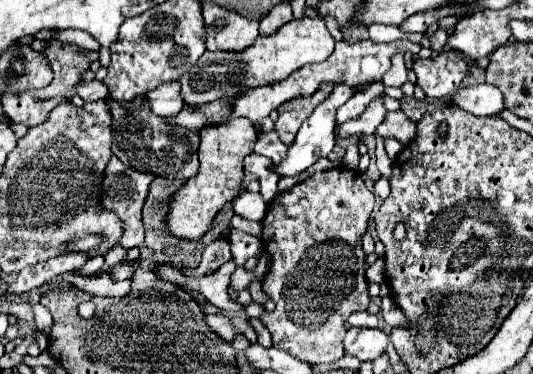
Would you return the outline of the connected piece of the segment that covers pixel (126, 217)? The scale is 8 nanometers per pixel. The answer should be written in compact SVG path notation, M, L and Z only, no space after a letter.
M113 156L109 160L109 166L105 168L105 178L101 184L101 206L105 206L105 210L113 210L113 214L117 214L121 218L123 236L119 238L119 246L125 250L139 246L145 238L145 230L143 230L143 222L141 222L141 210L143 210L143 204L145 204L145 198L149 194L149 186L153 180L155 180L153 174L129 170L129 166L119 162L117 156Z

